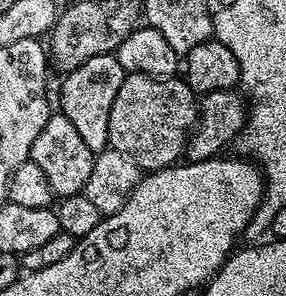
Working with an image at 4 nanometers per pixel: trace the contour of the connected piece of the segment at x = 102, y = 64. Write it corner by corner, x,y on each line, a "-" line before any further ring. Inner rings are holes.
115,53
96,54
96,58
88,58
84,66
76,66
76,70
65,73
61,77
62,89
56,96
56,104
60,114
76,126
88,150
95,154
102,152
110,143
108,138
108,114
112,114
112,102
116,102
116,93
120,90
120,82
124,82
127,72
122,69

